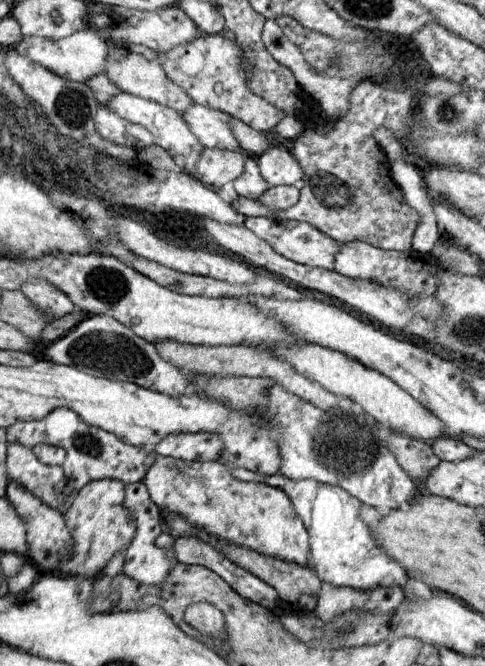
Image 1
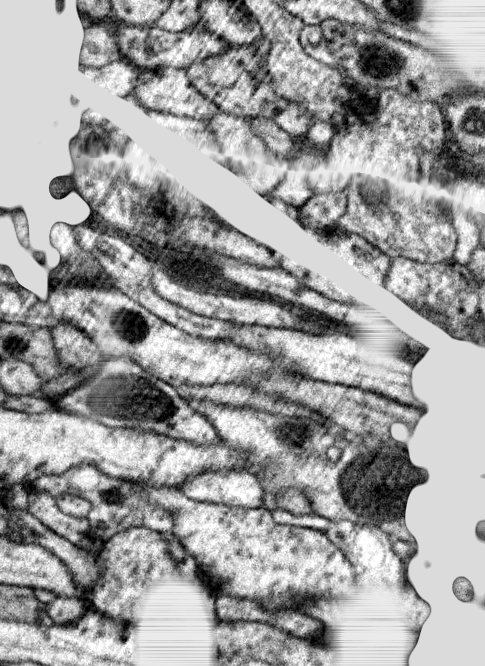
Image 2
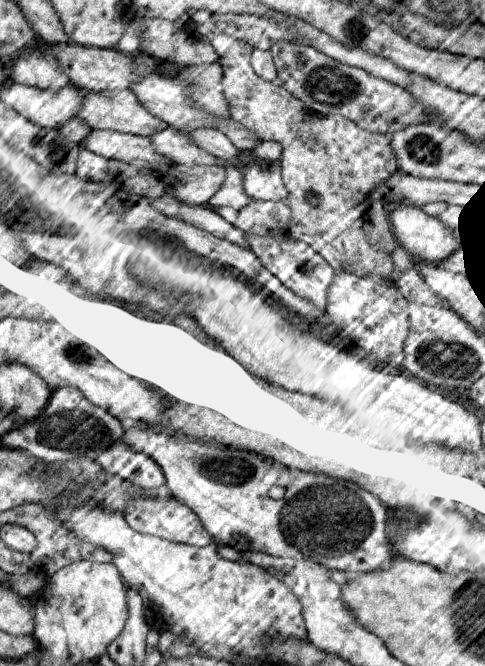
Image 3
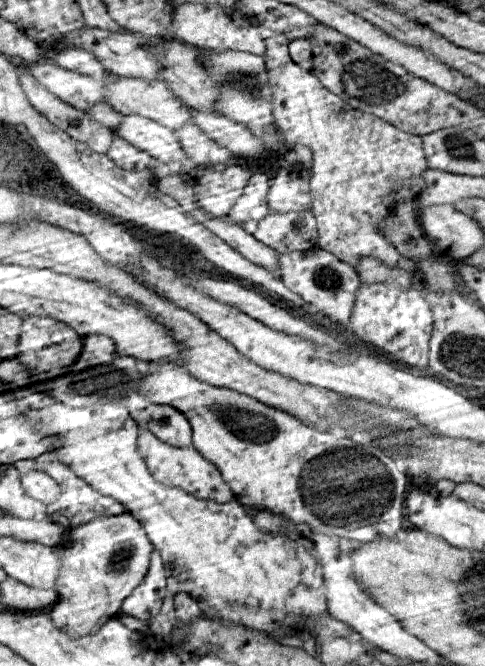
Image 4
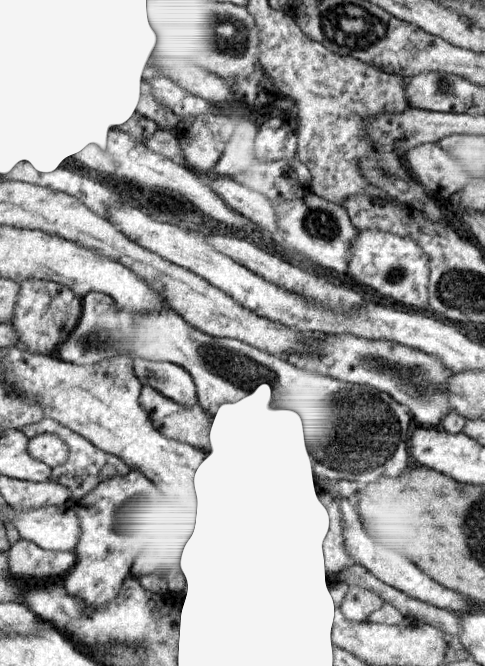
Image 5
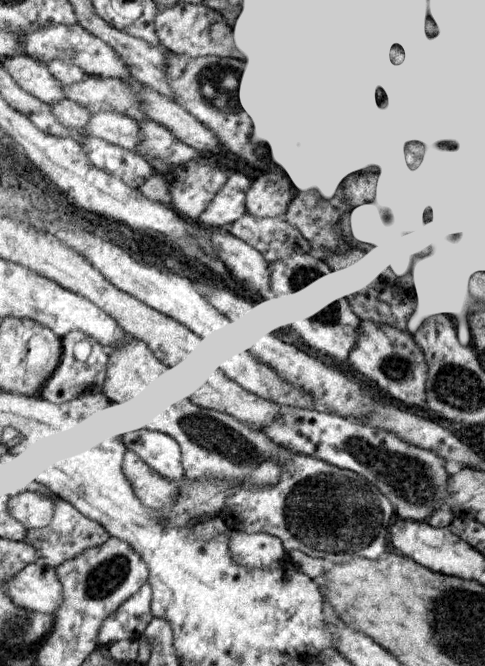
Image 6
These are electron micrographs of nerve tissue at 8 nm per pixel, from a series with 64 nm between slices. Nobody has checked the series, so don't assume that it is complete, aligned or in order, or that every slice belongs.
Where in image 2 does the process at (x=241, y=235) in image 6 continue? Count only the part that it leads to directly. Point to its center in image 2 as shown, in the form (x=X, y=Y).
(x=323, y=211)

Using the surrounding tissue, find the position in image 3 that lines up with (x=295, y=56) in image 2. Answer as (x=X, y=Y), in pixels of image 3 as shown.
(x=247, y=79)

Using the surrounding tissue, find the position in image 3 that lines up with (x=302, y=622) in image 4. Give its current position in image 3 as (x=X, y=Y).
(x=287, y=657)

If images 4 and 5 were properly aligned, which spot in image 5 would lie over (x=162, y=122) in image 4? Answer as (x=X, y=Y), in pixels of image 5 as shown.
(x=147, y=78)

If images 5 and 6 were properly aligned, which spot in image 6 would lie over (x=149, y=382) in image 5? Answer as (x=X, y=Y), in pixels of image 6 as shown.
(x=135, y=449)

